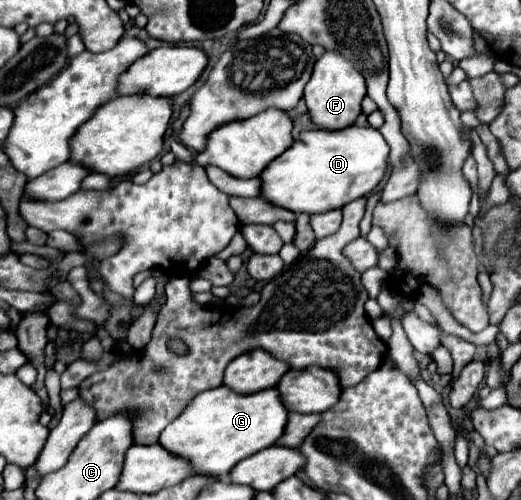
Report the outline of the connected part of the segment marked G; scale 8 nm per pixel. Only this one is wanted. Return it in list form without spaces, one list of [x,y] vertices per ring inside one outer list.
[[[222,385],[196,395],[196,399],[192,399],[192,403],[188,403],[188,407],[160,433],[158,443],[170,453],[188,459],[194,473],[226,477],[238,461],[274,445],[284,433],[286,417],[288,411],[282,405],[278,389],[272,387],[252,395],[238,395]]]

